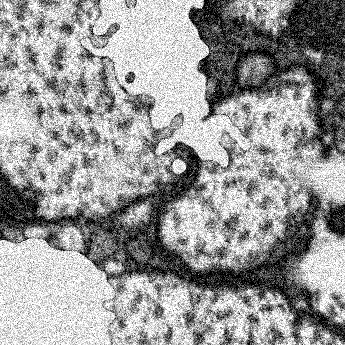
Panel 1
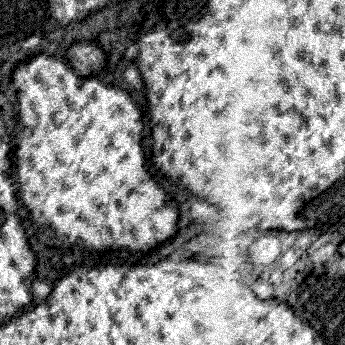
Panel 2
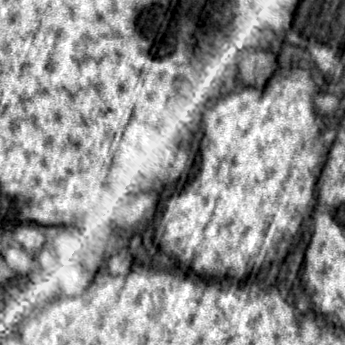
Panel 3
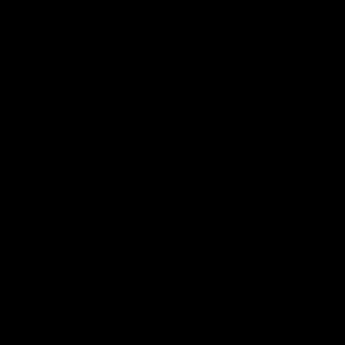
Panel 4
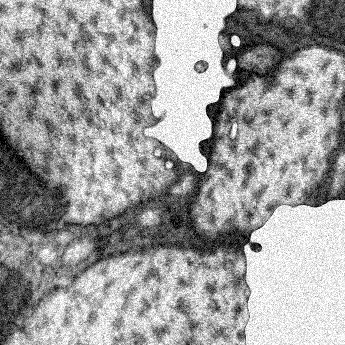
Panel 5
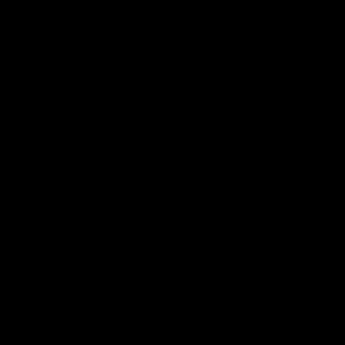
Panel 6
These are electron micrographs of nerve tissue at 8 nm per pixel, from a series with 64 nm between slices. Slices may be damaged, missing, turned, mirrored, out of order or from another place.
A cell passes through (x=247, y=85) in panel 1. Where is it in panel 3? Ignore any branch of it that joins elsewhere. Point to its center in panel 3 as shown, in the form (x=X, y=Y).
(x=260, y=68)

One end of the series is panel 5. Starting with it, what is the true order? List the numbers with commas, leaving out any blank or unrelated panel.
5, 2, 1, 3

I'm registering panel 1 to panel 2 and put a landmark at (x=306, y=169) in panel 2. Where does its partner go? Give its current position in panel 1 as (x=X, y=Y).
(x=40, y=161)

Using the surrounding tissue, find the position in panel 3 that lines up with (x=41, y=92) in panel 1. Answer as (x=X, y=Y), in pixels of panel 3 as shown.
(x=37, y=97)

